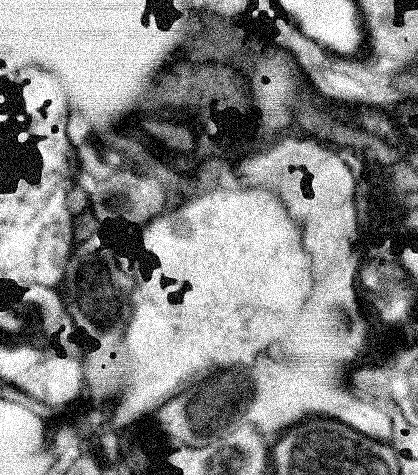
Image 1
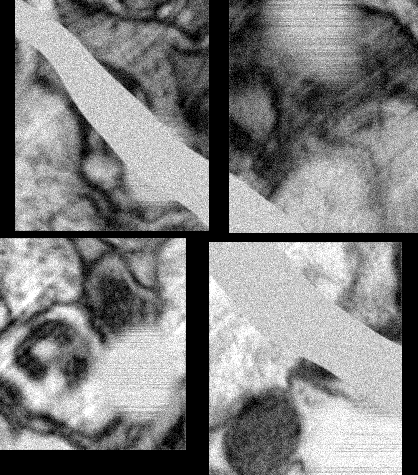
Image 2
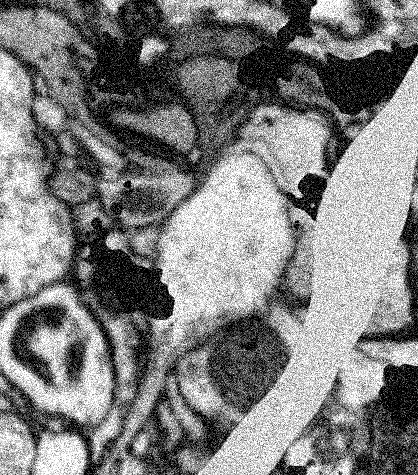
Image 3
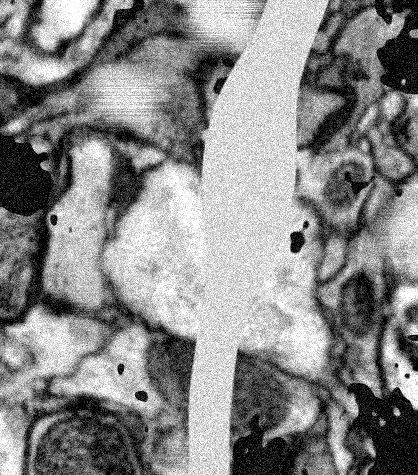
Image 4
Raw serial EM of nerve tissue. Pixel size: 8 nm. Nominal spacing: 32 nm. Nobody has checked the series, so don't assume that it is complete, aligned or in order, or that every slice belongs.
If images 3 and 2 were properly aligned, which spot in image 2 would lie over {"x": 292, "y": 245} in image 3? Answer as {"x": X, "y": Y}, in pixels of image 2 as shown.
{"x": 347, "y": 276}

